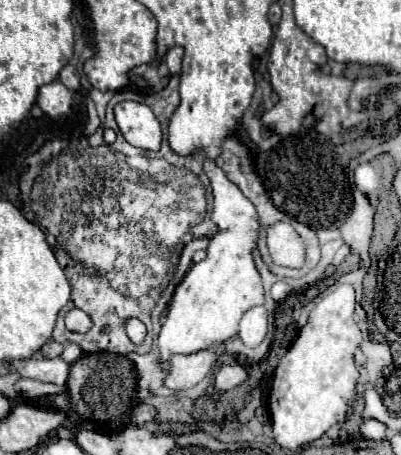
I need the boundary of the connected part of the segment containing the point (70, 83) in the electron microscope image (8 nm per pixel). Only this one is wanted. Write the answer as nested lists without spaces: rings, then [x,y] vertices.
[[[69,63],[61,69],[61,73],[59,73],[59,81],[61,81],[67,89],[71,89],[71,91],[77,91],[77,89],[81,87],[79,73],[77,73],[77,69],[75,69],[73,65],[69,65]]]

